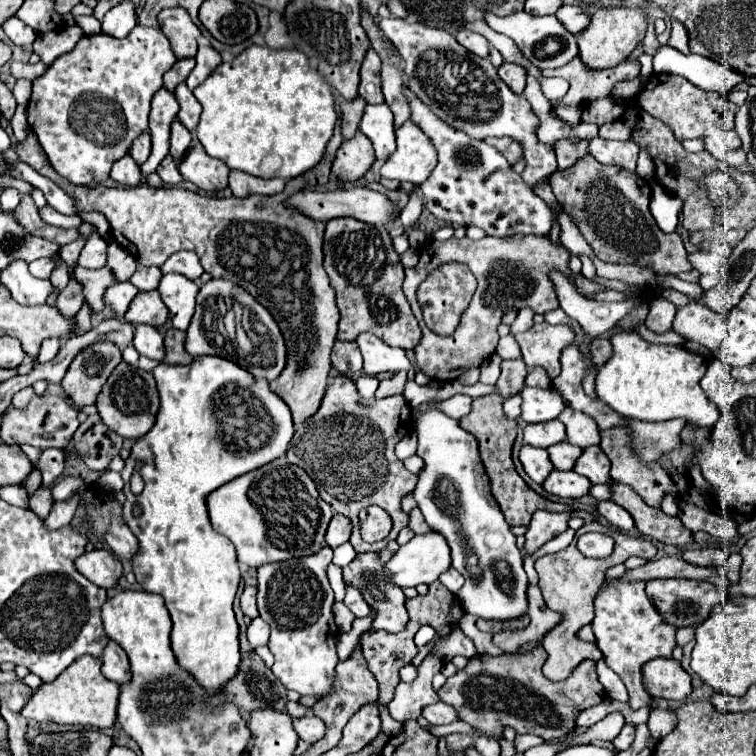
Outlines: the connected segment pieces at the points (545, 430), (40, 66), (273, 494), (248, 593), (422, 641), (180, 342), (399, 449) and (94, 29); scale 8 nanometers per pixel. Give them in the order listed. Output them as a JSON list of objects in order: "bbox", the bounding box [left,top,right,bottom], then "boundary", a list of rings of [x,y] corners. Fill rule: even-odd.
[{"bbox":[524,419,566,449],"boundary":[[[558,419],[538,423],[538,425],[526,425],[526,429],[524,429],[524,443],[532,445],[532,447],[546,449],[546,447],[560,443],[564,439],[566,439],[564,423]]]},{"bbox":[10,61,46,81],"boundary":[[[14,61],[14,63],[10,65],[10,75],[12,75],[14,79],[30,79],[30,81],[32,81],[34,77],[40,77],[44,71],[46,71],[46,65],[44,65],[42,61],[32,65]]]},{"bbox":[208,457,334,569],"boundary":[[[280,457],[258,471],[250,471],[210,493],[208,511],[212,527],[236,545],[238,561],[254,569],[264,563],[318,553],[324,547],[326,527],[334,515],[326,501],[320,503],[318,489],[308,473],[288,463],[286,457]]]},{"bbox":[240,585,258,619],"boundary":[[[246,585],[244,593],[242,593],[242,597],[240,597],[240,605],[242,605],[244,615],[248,615],[250,619],[258,617],[258,609],[256,609],[256,587]]]},{"bbox":[414,625,434,647],"boundary":[[[424,625],[424,627],[416,633],[414,643],[416,643],[416,647],[424,647],[424,645],[428,645],[432,639],[434,639],[434,629],[428,627],[428,625]]]},{"bbox":[162,329,194,365],"boundary":[[[170,329],[164,337],[164,345],[166,345],[166,357],[162,359],[164,363],[170,363],[170,365],[190,365],[194,359],[186,353],[184,349],[184,339],[186,339],[186,333],[184,331],[178,331],[178,329]]]},{"bbox":[395,432,418,461],"boundary":[[[414,432],[404,436],[395,447],[395,454],[403,461],[416,454],[418,446],[417,436]]]},{"bbox":[75,15,101,35],"boundary":[[[83,15],[75,18],[86,35],[93,35],[101,32],[101,23],[93,15]]]}]

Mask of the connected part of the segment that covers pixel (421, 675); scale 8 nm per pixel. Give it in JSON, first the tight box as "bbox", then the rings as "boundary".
{"bbox":[386,655,440,721],"boundary":[[[428,655],[418,667],[418,677],[412,683],[400,683],[396,687],[396,695],[386,707],[390,717],[394,717],[396,721],[418,719],[422,707],[440,701],[436,691],[432,689],[432,675],[440,671],[440,665],[440,659]]]}

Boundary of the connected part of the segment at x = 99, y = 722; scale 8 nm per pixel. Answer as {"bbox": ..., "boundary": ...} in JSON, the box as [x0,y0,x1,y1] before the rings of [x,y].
{"bbox":[22,655,120,729],"boundary":[[[82,655],[58,679],[52,683],[42,683],[40,689],[34,691],[24,705],[22,715],[32,721],[54,721],[66,725],[92,725],[96,729],[110,729],[116,723],[118,695],[120,685],[100,673],[100,659]]]}

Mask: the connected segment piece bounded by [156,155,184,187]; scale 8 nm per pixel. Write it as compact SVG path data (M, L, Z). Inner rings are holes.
M170 155L164 157L164 161L160 163L160 167L158 167L156 173L158 173L160 179L164 181L164 185L170 185L170 187L180 185L180 183L184 181L184 177L180 175L180 171L178 171L178 167L176 167L176 163L174 163L174 159L172 159Z

